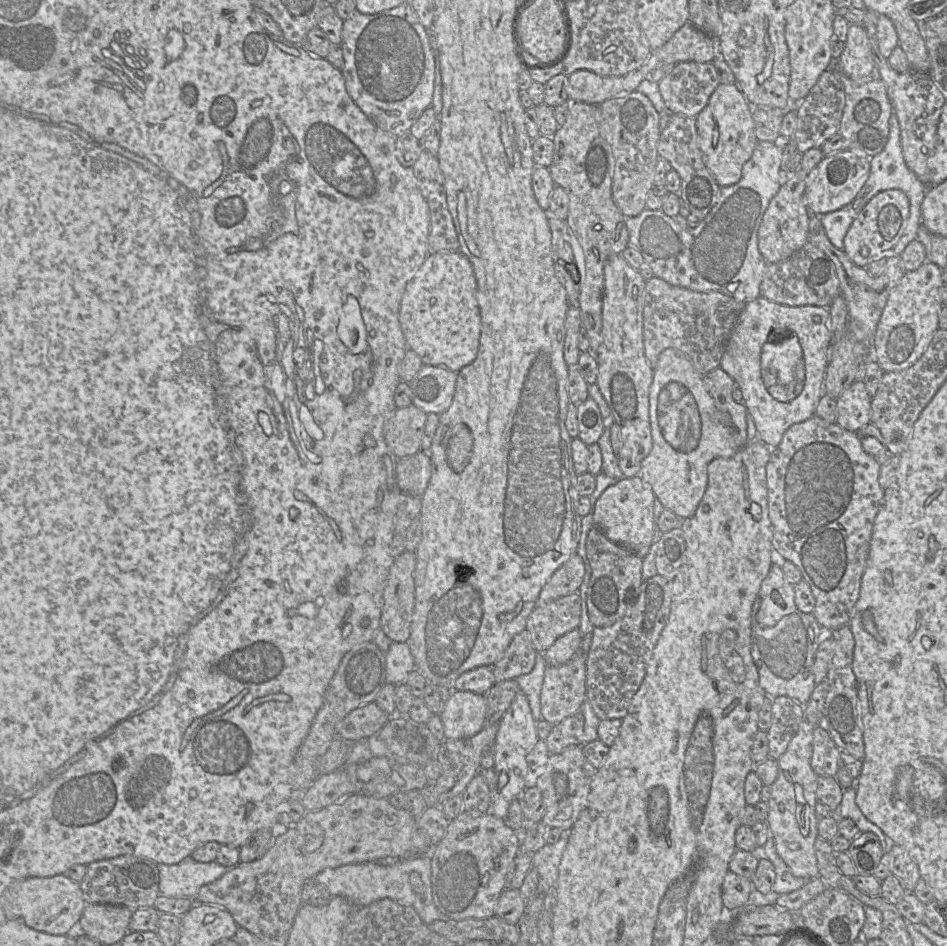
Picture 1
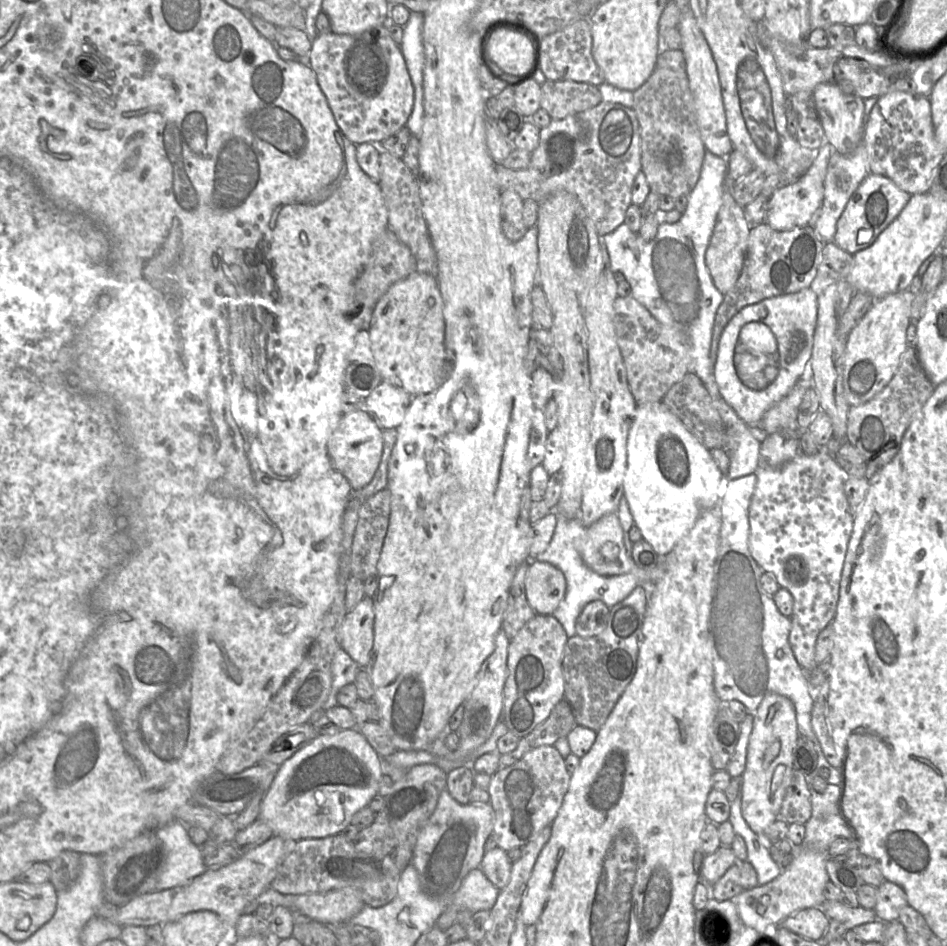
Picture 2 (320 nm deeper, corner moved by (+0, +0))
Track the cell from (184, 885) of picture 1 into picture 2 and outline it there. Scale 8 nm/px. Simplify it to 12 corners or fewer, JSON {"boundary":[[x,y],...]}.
{"boundary":[[186,824],[155,832],[165,859],[154,892],[183,886],[206,872]]}

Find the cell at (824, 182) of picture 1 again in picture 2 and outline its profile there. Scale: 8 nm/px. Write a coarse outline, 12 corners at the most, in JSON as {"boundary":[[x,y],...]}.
{"boundary":[[831,145],[800,178],[772,193],[765,223],[776,231],[806,225],[823,203]]}

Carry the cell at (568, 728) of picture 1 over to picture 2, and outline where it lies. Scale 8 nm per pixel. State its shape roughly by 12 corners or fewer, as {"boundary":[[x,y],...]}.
{"boundary":[[561,700],[542,724],[500,756],[499,770],[534,747],[553,746],[576,725],[573,708]]}

